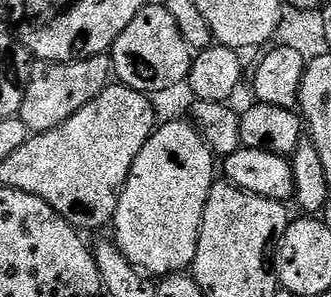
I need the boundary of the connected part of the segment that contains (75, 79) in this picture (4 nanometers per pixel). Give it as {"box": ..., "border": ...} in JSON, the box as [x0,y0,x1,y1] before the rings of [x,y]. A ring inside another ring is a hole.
{"box":[19,55,111,134],"border":[[[102,55],[83,58],[80,61],[44,62],[30,68],[29,82],[23,95],[23,107],[19,114],[21,122],[29,128],[30,134],[46,133],[59,127],[75,111],[83,111],[95,95],[99,95],[111,81],[111,61]]]}

